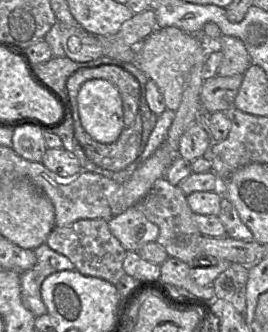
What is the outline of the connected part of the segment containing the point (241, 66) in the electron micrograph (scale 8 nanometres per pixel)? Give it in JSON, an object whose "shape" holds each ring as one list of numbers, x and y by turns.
{"shape":[[221,36,222,62,218,68,218,76,243,75,252,64,249,54,241,40,231,36]]}

